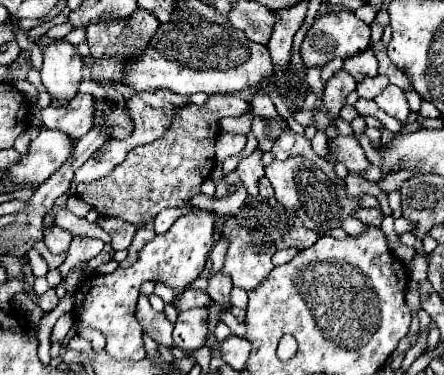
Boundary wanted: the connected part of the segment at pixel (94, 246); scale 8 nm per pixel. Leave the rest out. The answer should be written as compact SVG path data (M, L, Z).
M73 239L67 251L67 259L59 267L61 277L67 277L67 273L75 267L81 267L83 263L91 261L101 253L101 241L97 239Z

